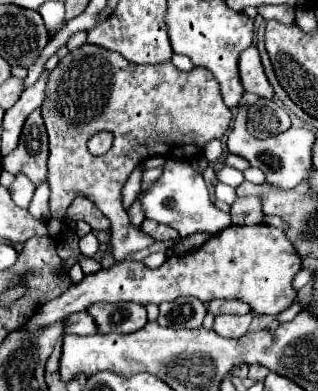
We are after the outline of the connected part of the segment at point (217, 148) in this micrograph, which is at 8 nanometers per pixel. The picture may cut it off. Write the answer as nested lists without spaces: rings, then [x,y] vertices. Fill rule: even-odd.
[[[219,140],[209,142],[209,144],[205,146],[205,158],[207,158],[207,162],[209,162],[209,164],[217,162],[221,154],[223,154],[223,146],[221,146],[221,142],[219,142]]]

